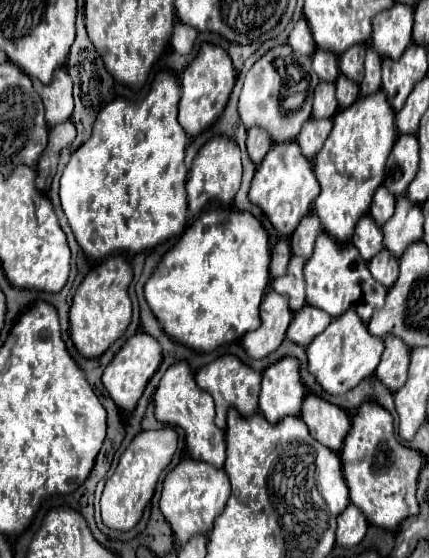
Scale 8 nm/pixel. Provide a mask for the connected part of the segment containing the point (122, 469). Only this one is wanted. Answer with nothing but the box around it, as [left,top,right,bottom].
[101,427,177,531]

